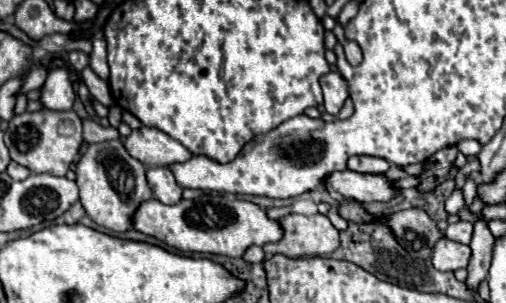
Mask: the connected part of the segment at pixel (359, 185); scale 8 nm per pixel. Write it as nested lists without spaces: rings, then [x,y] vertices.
[[[334,171],[324,179],[326,189],[338,191],[344,199],[358,203],[390,201],[396,193],[384,175],[364,175],[356,171]]]

